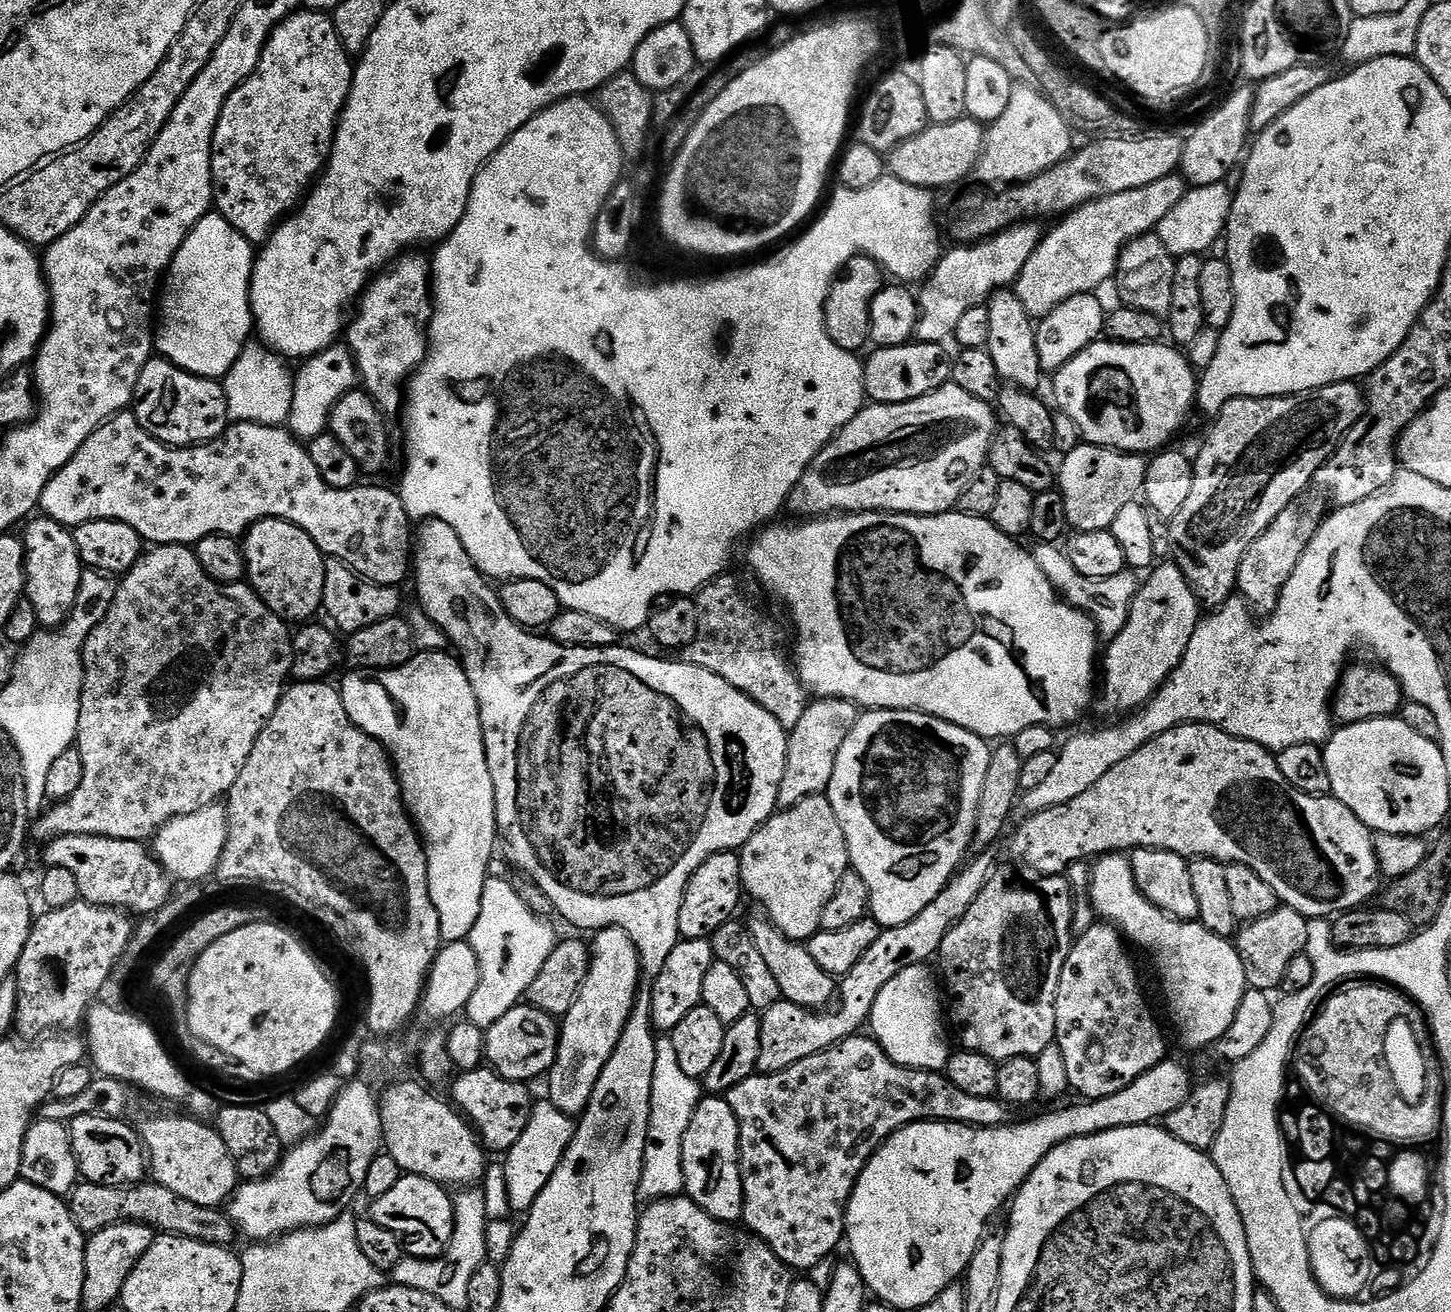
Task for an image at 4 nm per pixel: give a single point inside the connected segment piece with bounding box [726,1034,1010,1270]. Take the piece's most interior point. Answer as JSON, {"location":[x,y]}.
{"location":[806,1133]}

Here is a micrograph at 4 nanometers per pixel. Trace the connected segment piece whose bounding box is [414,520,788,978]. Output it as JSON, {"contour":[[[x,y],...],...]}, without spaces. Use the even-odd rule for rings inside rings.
{"contour":[[[426,520],[419,525],[418,531],[414,536],[414,580],[415,576],[416,594],[420,598],[419,609],[424,611],[446,633],[449,645],[455,648],[456,644],[457,650],[455,649],[455,651],[463,663],[466,678],[470,678],[470,686],[474,690],[474,698],[478,698],[480,721],[482,722],[482,730],[484,731],[484,749],[486,750],[486,758],[488,759],[490,778],[494,782],[496,835],[499,843],[502,845],[502,852],[504,848],[505,858],[517,868],[515,870],[517,873],[530,877],[540,887],[542,894],[546,894],[546,898],[550,898],[553,909],[558,913],[558,916],[560,912],[561,918],[569,920],[574,927],[592,928],[591,930],[602,928],[621,928],[622,930],[626,930],[626,934],[630,934],[630,938],[640,955],[640,963],[643,965],[643,975],[648,978],[655,978],[662,970],[662,966],[666,966],[666,958],[670,958],[670,950],[674,950],[674,946],[682,939],[678,930],[678,914],[682,910],[682,898],[684,897],[686,886],[690,882],[690,878],[698,870],[698,866],[702,866],[702,862],[706,862],[706,858],[710,858],[714,854],[718,854],[719,852],[736,852],[743,848],[744,843],[777,811],[778,790],[782,786],[782,774],[786,770],[788,732],[780,725],[778,718],[774,718],[774,714],[770,714],[770,710],[762,710],[762,706],[758,706],[758,702],[750,699],[745,692],[740,692],[734,686],[730,686],[730,682],[726,682],[726,678],[718,678],[718,674],[714,674],[705,668],[699,668],[693,664],[685,664],[679,659],[676,659],[677,661],[659,660],[656,656],[647,656],[644,652],[635,652],[632,648],[620,648],[621,646],[613,646],[611,648],[568,648],[566,645],[558,643],[557,640],[551,639],[547,635],[537,634],[535,631],[522,627],[518,622],[514,622],[514,618],[510,618],[510,614],[506,614],[506,610],[500,601],[499,591],[495,587],[491,588],[493,585],[489,583],[484,573],[472,563],[466,546],[462,546],[462,538],[458,538],[458,534],[454,534],[453,528],[447,522]]]}

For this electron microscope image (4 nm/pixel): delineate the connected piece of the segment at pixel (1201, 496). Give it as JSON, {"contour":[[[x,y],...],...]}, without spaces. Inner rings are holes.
{"contour":[[[1351,380],[1315,388],[1313,392],[1299,392],[1296,396],[1263,396],[1263,398],[1243,396],[1224,401],[1222,410],[1211,421],[1212,429],[1209,430],[1208,437],[1200,444],[1200,453],[1195,453],[1192,466],[1194,486],[1190,489],[1190,494],[1182,506],[1182,510],[1178,510],[1178,514],[1168,525],[1174,549],[1174,563],[1184,571],[1189,586],[1196,592],[1196,599],[1205,609],[1215,610],[1225,604],[1227,600],[1233,599],[1238,578],[1238,566],[1242,566],[1242,554],[1246,554],[1246,550],[1250,550],[1250,542],[1254,542],[1254,538],[1261,536],[1270,526],[1270,522],[1274,522],[1274,518],[1278,518],[1278,514],[1282,514],[1282,510],[1286,510],[1286,506],[1297,503],[1301,499],[1300,495],[1307,490],[1308,484],[1310,488],[1310,485],[1315,481],[1318,470],[1335,454],[1336,447],[1340,445],[1344,435],[1354,427],[1358,418],[1362,418],[1365,407],[1366,396],[1361,385]]]}

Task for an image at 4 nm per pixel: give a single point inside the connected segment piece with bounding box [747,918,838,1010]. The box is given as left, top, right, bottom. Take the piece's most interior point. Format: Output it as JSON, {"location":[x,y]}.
{"location":[801,981]}

